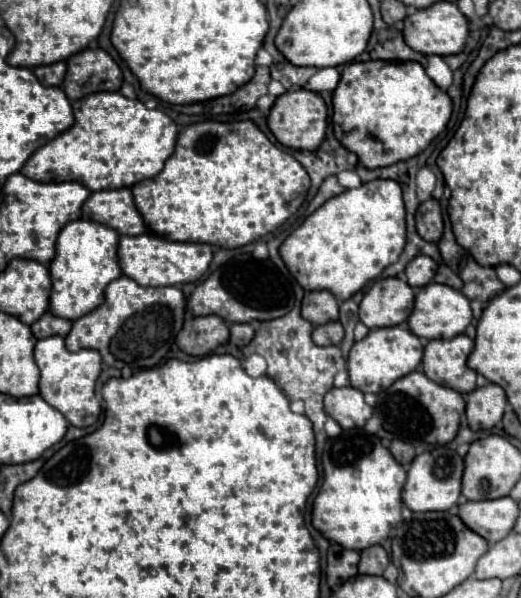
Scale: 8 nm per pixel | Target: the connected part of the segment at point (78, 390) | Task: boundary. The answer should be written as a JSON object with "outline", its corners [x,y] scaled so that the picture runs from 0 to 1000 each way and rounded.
{"outline":[[[100,560],[69,574],[65,600],[77,617],[77,664],[84,671],[96,671],[96,677],[104,677],[138,711],[146,714],[180,711],[196,687],[192,674],[180,664],[184,634],[196,614],[192,590],[180,584],[154,584],[146,590],[134,590],[123,580],[123,564]]]}

